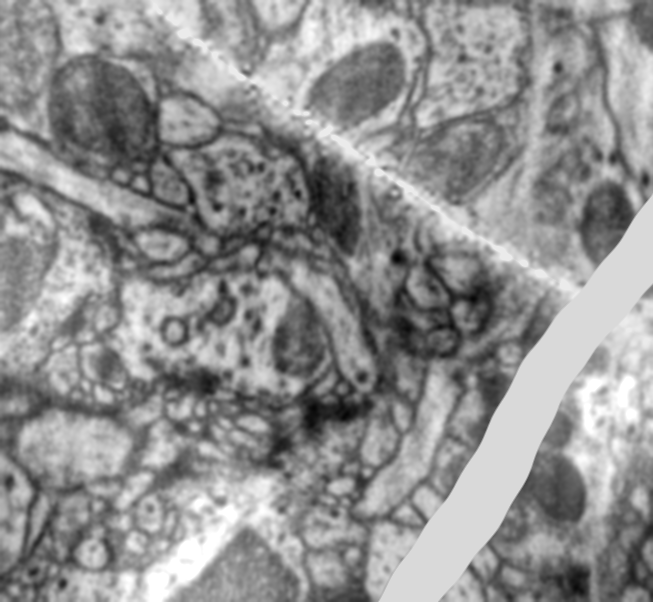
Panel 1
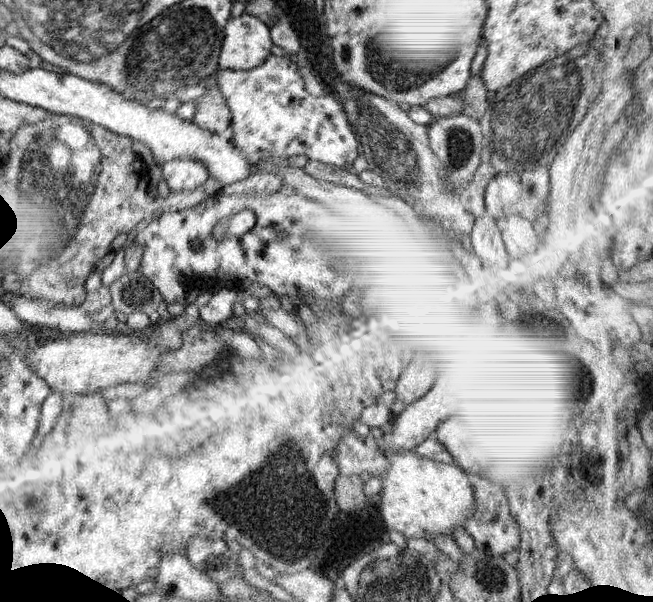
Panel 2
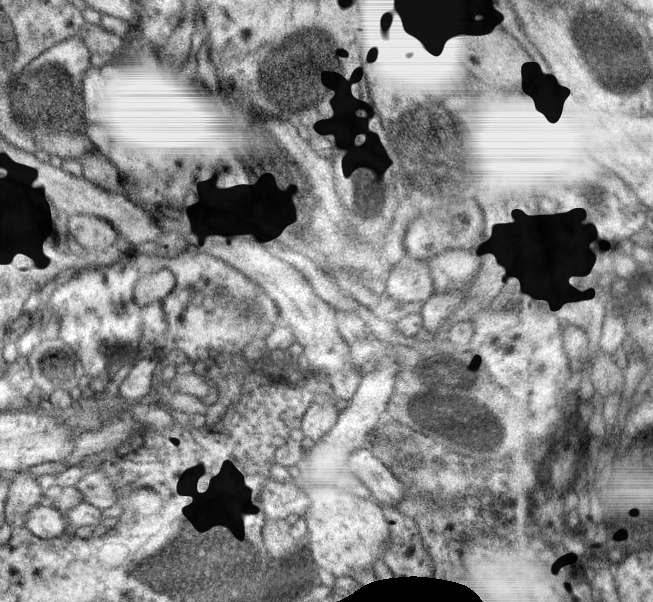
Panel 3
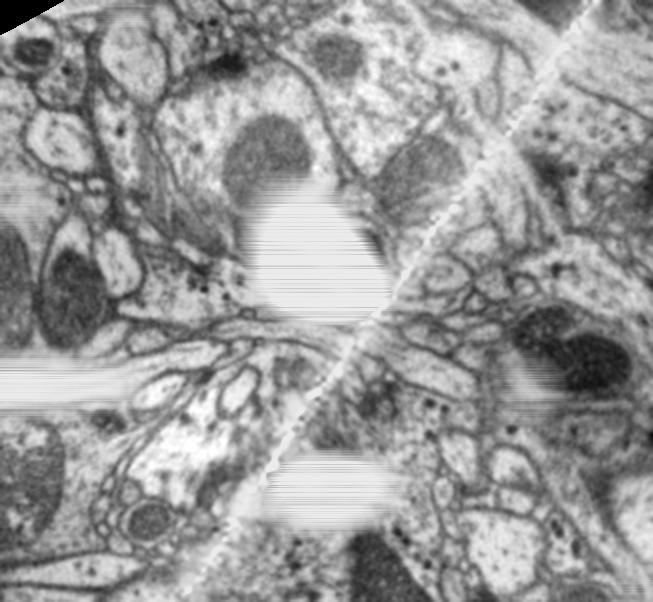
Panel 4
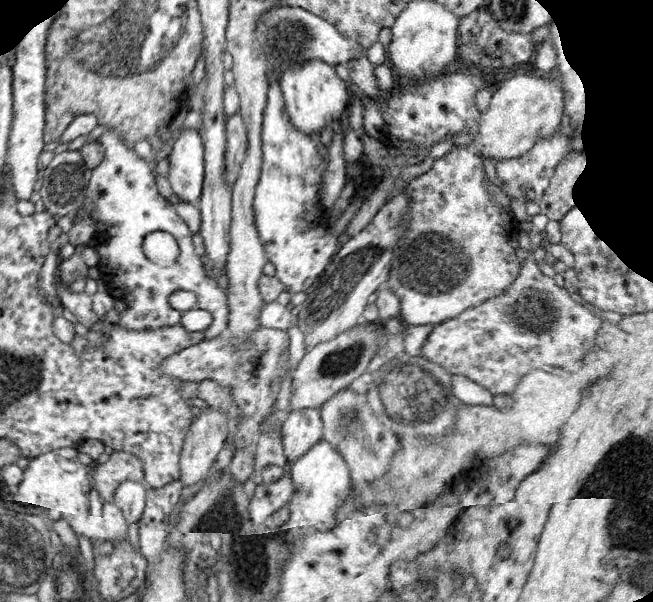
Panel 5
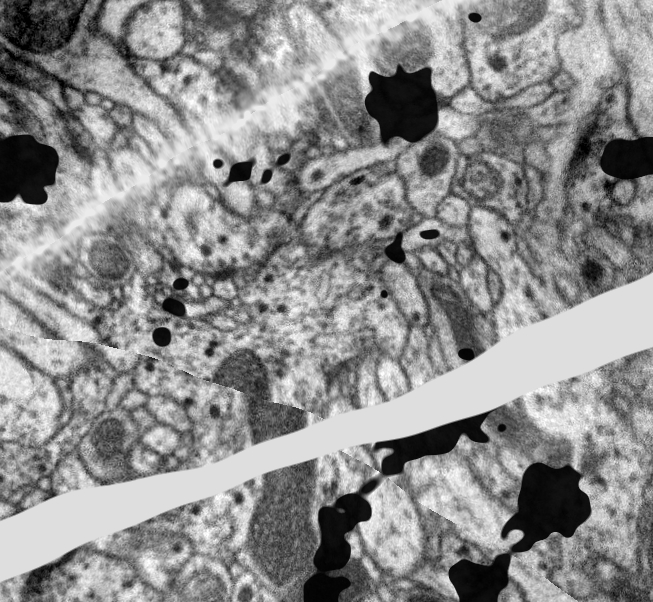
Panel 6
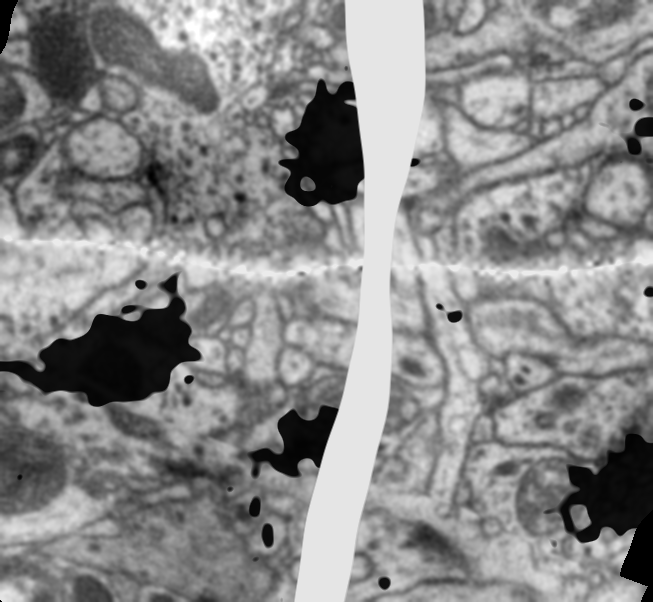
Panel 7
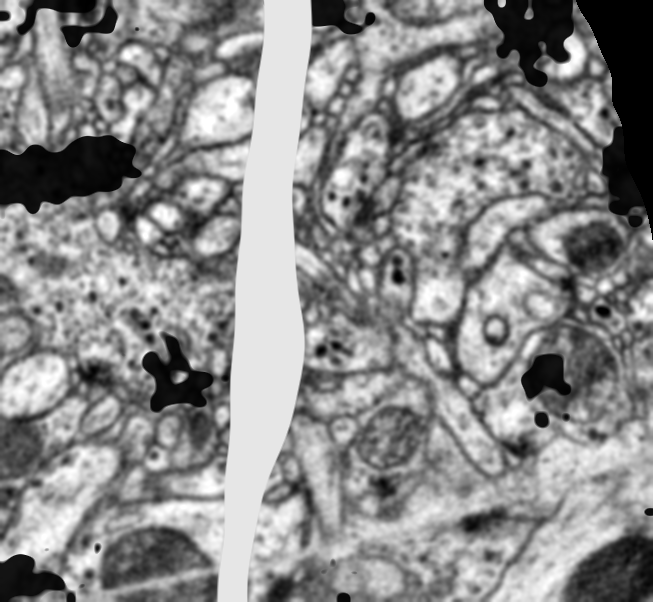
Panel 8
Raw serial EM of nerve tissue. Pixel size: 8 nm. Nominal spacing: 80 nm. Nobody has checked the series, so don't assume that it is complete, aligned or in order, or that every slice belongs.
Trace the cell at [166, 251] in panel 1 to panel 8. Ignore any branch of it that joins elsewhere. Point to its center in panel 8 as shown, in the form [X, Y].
[226, 109]

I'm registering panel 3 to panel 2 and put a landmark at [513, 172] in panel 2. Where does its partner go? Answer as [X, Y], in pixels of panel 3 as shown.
[439, 209]

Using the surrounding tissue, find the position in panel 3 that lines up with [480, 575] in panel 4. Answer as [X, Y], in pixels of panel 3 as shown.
[305, 531]

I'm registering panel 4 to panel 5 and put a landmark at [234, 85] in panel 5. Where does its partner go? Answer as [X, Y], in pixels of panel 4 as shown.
[110, 357]

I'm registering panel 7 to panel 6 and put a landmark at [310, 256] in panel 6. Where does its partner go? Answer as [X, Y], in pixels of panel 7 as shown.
[276, 210]

